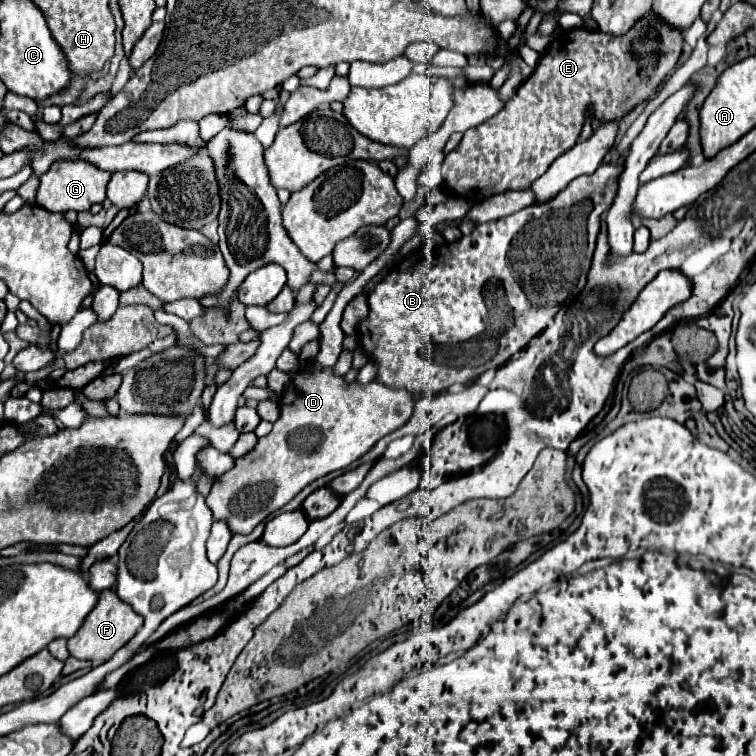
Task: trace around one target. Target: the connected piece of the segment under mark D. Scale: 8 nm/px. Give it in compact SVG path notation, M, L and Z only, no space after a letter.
M311 364L293 376L291 384L279 400L279 408L281 416L273 424L271 434L259 438L257 446L251 452L247 452L243 458L237 458L237 468L231 468L229 472L225 472L225 476L219 476L211 488L211 494L207 496L213 518L229 520L229 528L233 528L233 534L249 534L261 520L285 506L307 484L321 476L327 476L329 472L347 468L351 462L369 452L373 444L379 442L383 436L401 428L413 416L415 394L407 388L381 384L379 380L371 380L369 384L359 384L355 380L347 384L343 376L333 372L333 368L317 368Z

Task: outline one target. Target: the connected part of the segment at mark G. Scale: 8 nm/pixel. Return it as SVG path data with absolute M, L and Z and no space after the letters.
M57 160L51 168L41 176L41 184L37 190L37 204L49 212L88 211L93 204L102 203L106 199L106 187L112 173L97 168L85 160Z

